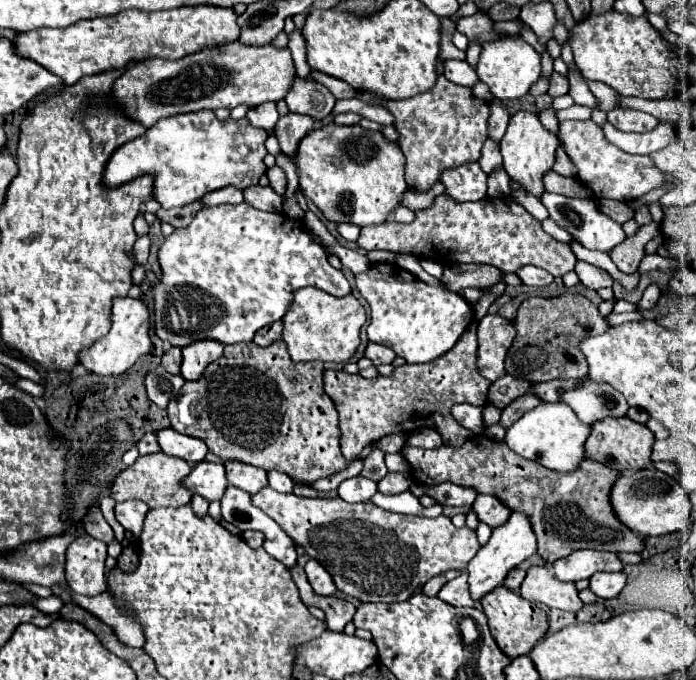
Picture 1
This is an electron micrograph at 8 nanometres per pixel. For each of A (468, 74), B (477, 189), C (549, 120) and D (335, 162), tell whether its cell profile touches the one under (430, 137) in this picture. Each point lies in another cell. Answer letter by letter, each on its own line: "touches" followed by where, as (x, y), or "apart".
A: touches (454, 82)
B: touches (455, 166)
C: apart
D: touches (404, 165)

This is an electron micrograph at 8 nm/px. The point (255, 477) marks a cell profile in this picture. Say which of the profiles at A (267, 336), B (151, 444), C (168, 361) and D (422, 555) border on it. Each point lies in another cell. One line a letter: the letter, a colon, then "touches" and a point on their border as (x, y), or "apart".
A: apart
B: apart
C: apart
D: touches (260, 490)

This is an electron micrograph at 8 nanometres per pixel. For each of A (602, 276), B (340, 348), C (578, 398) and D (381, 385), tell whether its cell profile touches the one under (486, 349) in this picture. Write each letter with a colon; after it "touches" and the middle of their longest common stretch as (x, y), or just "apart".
A: apart
B: apart
C: apart
D: touches (476, 357)

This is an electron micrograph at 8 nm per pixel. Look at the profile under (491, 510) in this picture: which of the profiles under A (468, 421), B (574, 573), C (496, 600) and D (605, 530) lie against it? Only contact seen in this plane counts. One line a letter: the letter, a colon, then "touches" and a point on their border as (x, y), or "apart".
A: apart
B: apart
C: apart
D: touches (498, 500)

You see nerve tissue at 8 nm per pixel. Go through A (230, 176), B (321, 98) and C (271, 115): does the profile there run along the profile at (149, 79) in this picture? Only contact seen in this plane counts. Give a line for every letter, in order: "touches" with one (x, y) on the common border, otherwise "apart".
A: touches (179, 114)
B: touches (289, 88)
C: touches (262, 102)

